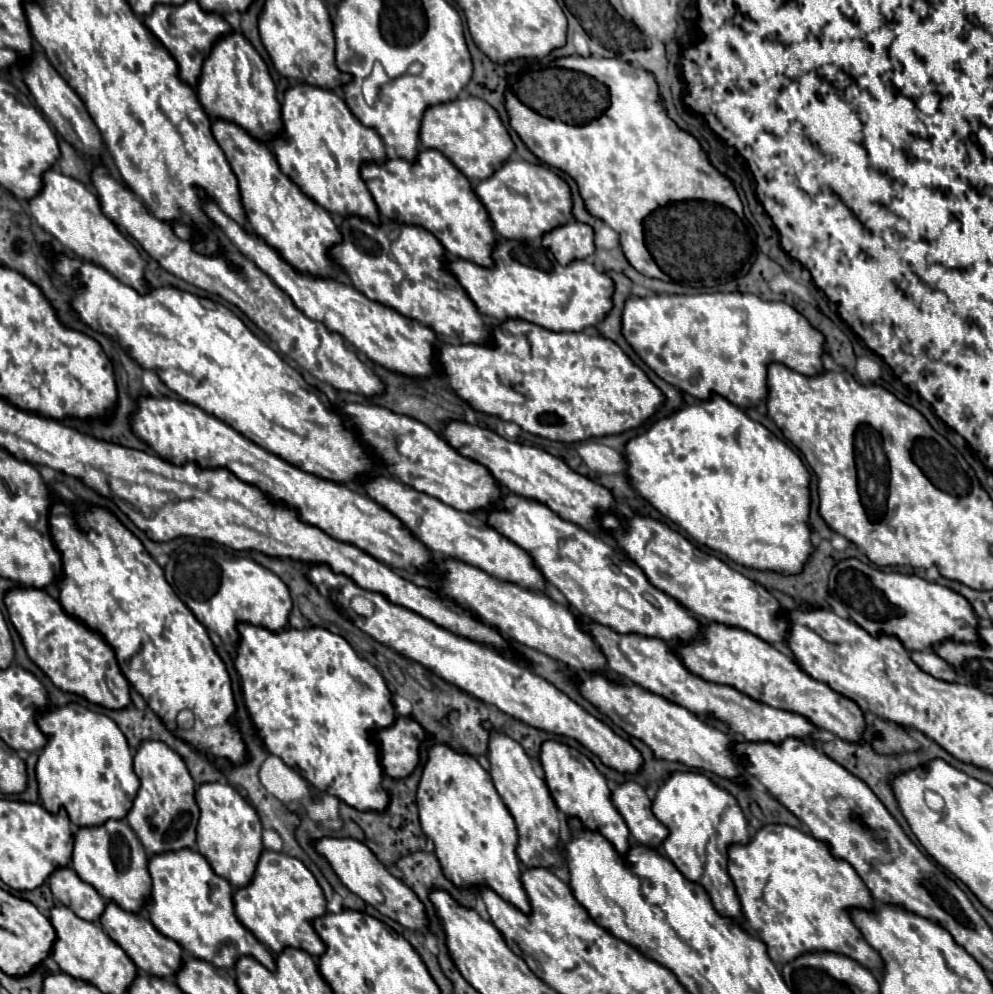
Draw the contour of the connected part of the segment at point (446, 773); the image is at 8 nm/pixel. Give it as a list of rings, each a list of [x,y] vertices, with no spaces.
[[[448,745],[430,747],[418,785],[418,811],[422,833],[434,841],[434,853],[446,879],[462,889],[488,887],[522,913],[532,911],[520,881],[522,863],[516,855],[516,825],[488,771],[474,757],[460,757]]]

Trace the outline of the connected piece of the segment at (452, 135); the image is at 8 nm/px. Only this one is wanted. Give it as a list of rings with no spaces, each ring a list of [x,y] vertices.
[[[460,97],[426,109],[420,129],[420,141],[426,149],[444,153],[470,181],[490,177],[514,153],[514,143],[498,111],[478,97]]]

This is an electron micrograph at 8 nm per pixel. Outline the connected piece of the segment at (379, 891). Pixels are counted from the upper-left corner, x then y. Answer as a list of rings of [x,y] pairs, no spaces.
[[[324,837],[316,843],[316,849],[330,861],[330,865],[336,871],[336,875],[340,877],[340,881],[352,893],[362,897],[368,905],[376,907],[382,915],[398,921],[402,927],[420,931],[420,933],[428,933],[428,917],[426,917],[426,909],[424,909],[422,901],[416,897],[416,893],[410,887],[406,887],[400,879],[390,875],[364,843],[354,841],[354,839]]]

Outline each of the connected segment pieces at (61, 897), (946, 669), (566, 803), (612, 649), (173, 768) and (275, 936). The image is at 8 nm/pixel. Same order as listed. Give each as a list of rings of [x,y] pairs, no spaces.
[[[70,867],[54,871],[48,885],[58,903],[72,909],[80,919],[94,923],[102,917],[106,901],[96,893],[96,889],[92,889],[92,885],[80,881]]]
[[[924,649],[924,651],[912,651],[912,661],[920,667],[920,669],[924,669],[926,673],[930,673],[932,677],[936,677],[936,679],[942,679],[942,681],[956,681],[958,679],[958,675],[956,675],[956,671],[942,659],[942,657],[938,657],[932,649]]]
[[[558,741],[544,743],[540,763],[542,763],[544,775],[546,775],[546,785],[552,793],[552,799],[556,801],[558,809],[568,817],[576,817],[586,829],[598,831],[600,835],[604,835],[614,845],[614,849],[624,857],[630,849],[630,831],[628,831],[622,815],[618,813],[618,809],[612,805],[606,779],[594,767],[594,763],[586,755],[578,753],[574,747],[562,745]]]
[[[586,621],[586,629],[592,633],[596,643],[604,651],[610,669],[616,671],[620,677],[624,677],[624,679],[628,679],[628,681],[668,699],[668,701],[672,701],[684,709],[688,709],[690,713],[696,713],[700,719],[722,727],[724,731],[732,733],[738,739],[746,739],[752,743],[758,743],[758,741],[780,743],[788,737],[812,741],[812,733],[816,731],[816,727],[806,717],[758,703],[758,701],[750,699],[748,695],[744,695],[732,687],[710,683],[706,679],[690,673],[684,667],[680,655],[666,641],[650,639],[650,637],[634,635],[634,633],[632,635],[620,635],[620,633],[612,631],[610,627],[604,627],[604,625],[598,625],[592,621]]]
[[[144,741],[134,757],[134,771],[140,779],[140,789],[128,813],[128,823],[150,855],[160,855],[180,849],[196,849],[196,825],[200,809],[194,801],[194,781],[178,753],[160,741]]]
[[[262,851],[252,883],[236,891],[234,905],[238,919],[268,945],[272,953],[282,953],[286,947],[302,949],[314,957],[324,953],[326,945],[312,929],[312,921],[326,913],[326,899],[322,887],[302,861],[284,853]]]

